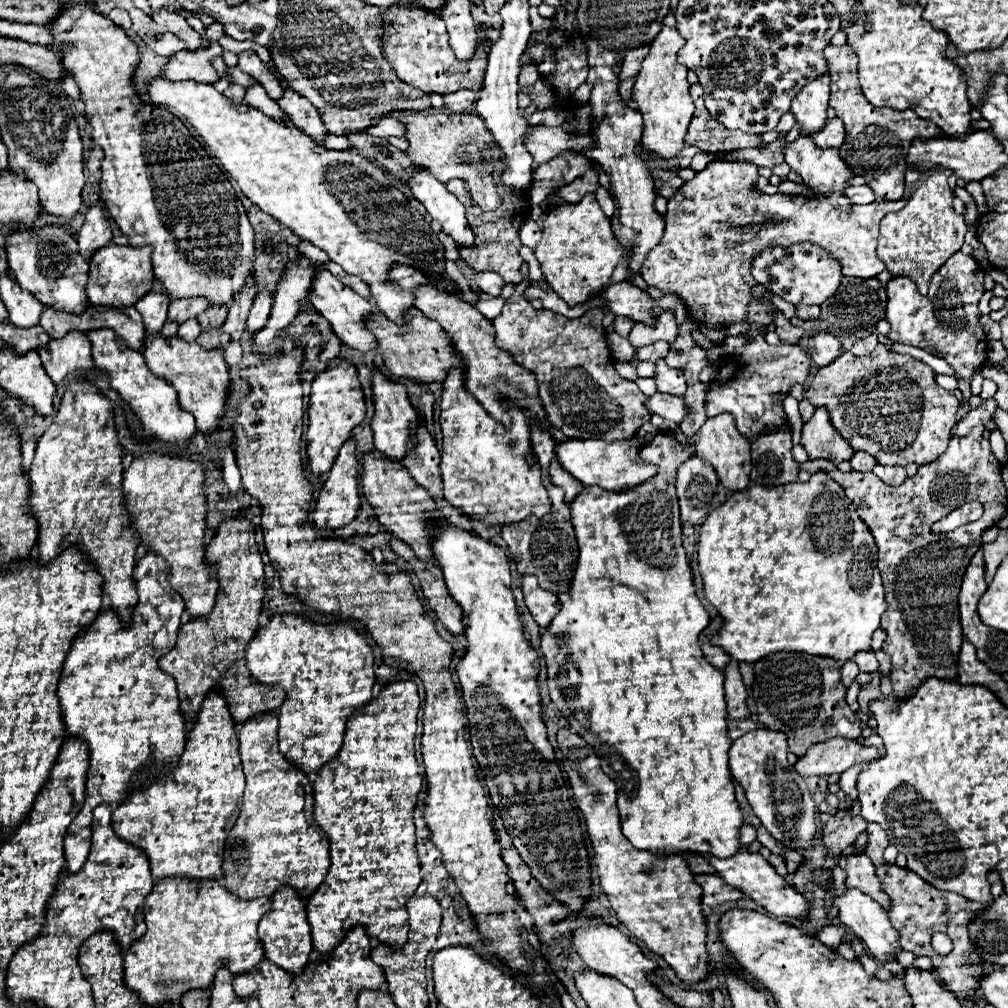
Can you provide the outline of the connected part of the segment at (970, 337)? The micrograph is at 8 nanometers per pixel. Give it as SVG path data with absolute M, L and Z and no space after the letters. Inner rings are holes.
M962 252L952 254L932 276L928 294L922 296L916 286L906 276L892 276L886 284L888 308L886 320L890 322L890 340L912 344L926 350L936 350L934 354L944 358L954 366L956 374L964 380L972 378L972 372L986 362L988 338L978 324L978 300L984 294L984 270L972 258Z

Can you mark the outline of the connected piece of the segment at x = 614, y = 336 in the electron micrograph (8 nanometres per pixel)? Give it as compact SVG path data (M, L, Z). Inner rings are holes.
M610 332L608 334L608 346L610 346L610 352L612 352L612 356L614 356L615 360L630 360L630 356L634 354L634 346L624 338L624 336L620 336L618 332Z

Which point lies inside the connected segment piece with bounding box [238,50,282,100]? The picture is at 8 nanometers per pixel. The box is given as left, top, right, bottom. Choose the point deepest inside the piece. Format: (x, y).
(248, 61)

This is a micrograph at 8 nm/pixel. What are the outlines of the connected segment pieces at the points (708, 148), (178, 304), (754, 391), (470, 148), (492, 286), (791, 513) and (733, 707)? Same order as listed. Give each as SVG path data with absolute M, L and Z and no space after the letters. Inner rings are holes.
M700 84L690 86L690 96L696 104L696 112L692 116L690 128L684 138L686 144L698 146L704 152L730 152L730 150L740 150L740 148L766 146L766 144L762 144L760 136L744 134L740 130L728 130L716 118L712 118L704 106Z
M182 298L182 300L172 300L168 306L168 320L174 320L178 324L198 318L204 310L208 308L208 300L204 298Z
M750 304L748 322L752 324L752 330L748 332L748 336L752 336L752 342L740 348L738 356L728 360L720 368L716 382L710 384L706 394L706 414L716 416L722 412L730 412L736 420L738 432L746 438L756 438L766 430L766 426L782 426L786 422L782 406L772 404L772 394L780 392L784 398L792 384L804 384L808 378L810 358L802 346L770 346L768 342L764 342L764 336L758 332L768 326L772 318L770 310L762 304Z
M392 112L400 124L404 124L408 140L406 156L414 166L428 168L440 182L448 182L452 178L462 178L470 184L474 202L482 210L496 210L500 206L500 196L496 192L496 184L492 182L494 162L502 158L498 144L492 140L486 124L474 112L446 114L446 112Z
M462 258L454 260L454 264L456 264L458 272L460 272L468 282L476 284L482 292L488 292L488 294L492 294L492 296L498 296L498 294L502 292L504 280L502 280L498 274L494 274L494 272L472 272L472 268L468 268L468 264L462 262Z
M824 470L814 472L808 482L792 482L782 486L766 486L750 482L744 492L732 492L732 496L726 502L722 502L714 512L710 512L706 522L700 526L698 570L704 580L704 594L708 602L716 606L716 610L724 618L724 626L718 632L718 636L712 638L712 644L722 646L738 662L756 662L766 654L782 650L806 652L814 656L830 656L838 662L846 662L854 658L858 650L870 650L872 632L880 626L880 618L886 610L882 578L876 568L876 542L872 540L872 532L868 532L864 520L856 516L856 508L852 508L852 502L848 500L848 496L844 496L844 488L840 488L836 480L832 480Z
M730 660L728 668L724 668L724 676L726 676L726 706L728 706L728 718L748 718L750 712L746 708L746 688L742 684L742 676L738 672L738 662Z

